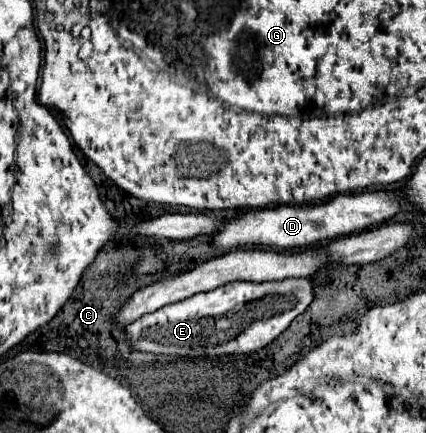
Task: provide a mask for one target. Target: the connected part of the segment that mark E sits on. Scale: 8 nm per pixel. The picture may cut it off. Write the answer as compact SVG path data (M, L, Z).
M311 278L279 282L229 282L211 292L167 304L127 326L131 344L141 352L173 356L249 354L273 342L315 300Z

